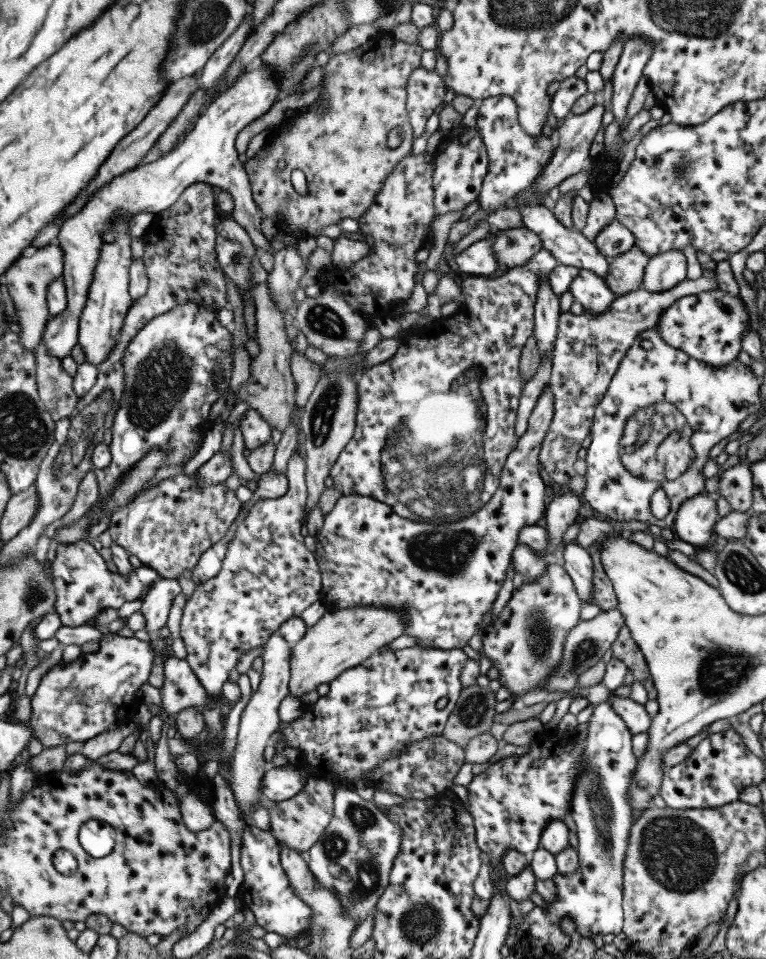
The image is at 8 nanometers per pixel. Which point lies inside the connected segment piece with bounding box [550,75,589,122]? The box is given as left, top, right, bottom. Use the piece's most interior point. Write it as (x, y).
(571, 89)

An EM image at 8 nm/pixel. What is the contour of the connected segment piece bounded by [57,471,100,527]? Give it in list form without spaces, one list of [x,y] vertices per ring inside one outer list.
[[[88,471],[78,486],[76,500],[74,500],[72,508],[60,518],[57,526],[68,527],[70,523],[76,523],[92,507],[92,504],[98,501],[98,496],[100,496],[100,487],[96,481],[96,473]]]

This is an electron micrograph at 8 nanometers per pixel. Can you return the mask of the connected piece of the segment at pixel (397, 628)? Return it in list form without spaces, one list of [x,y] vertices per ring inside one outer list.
[[[356,607],[326,611],[307,631],[302,639],[292,644],[290,655],[291,677],[289,694],[300,699],[314,692],[319,684],[329,684],[349,668],[362,664],[374,652],[404,634],[406,618],[392,608]]]

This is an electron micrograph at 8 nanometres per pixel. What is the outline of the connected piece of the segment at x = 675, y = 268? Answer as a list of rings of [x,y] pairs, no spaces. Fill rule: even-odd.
[[[678,249],[651,256],[641,286],[655,293],[670,290],[687,279],[686,266],[686,256]]]

